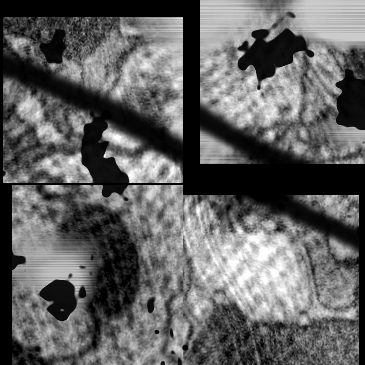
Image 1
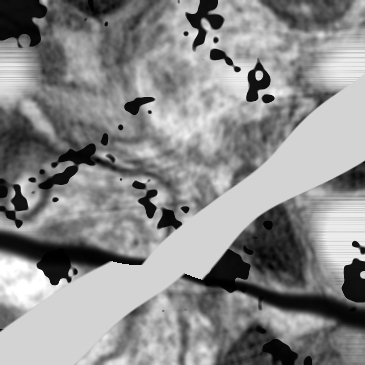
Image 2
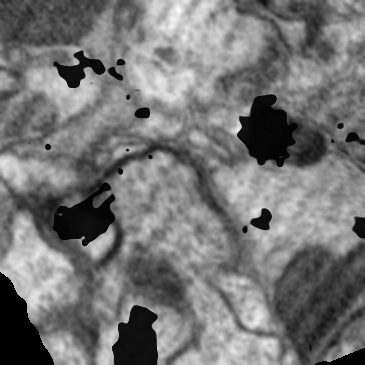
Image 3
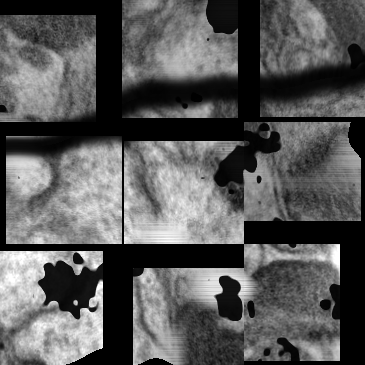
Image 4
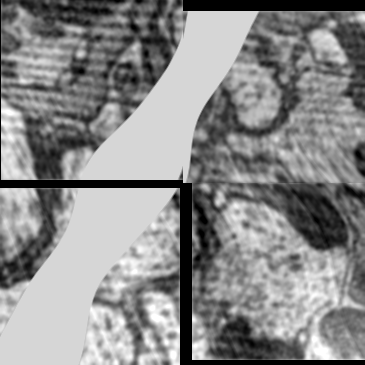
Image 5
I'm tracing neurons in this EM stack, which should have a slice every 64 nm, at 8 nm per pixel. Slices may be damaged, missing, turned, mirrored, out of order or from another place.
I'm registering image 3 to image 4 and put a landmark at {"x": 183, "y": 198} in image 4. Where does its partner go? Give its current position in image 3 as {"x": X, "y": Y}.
{"x": 245, "y": 186}

